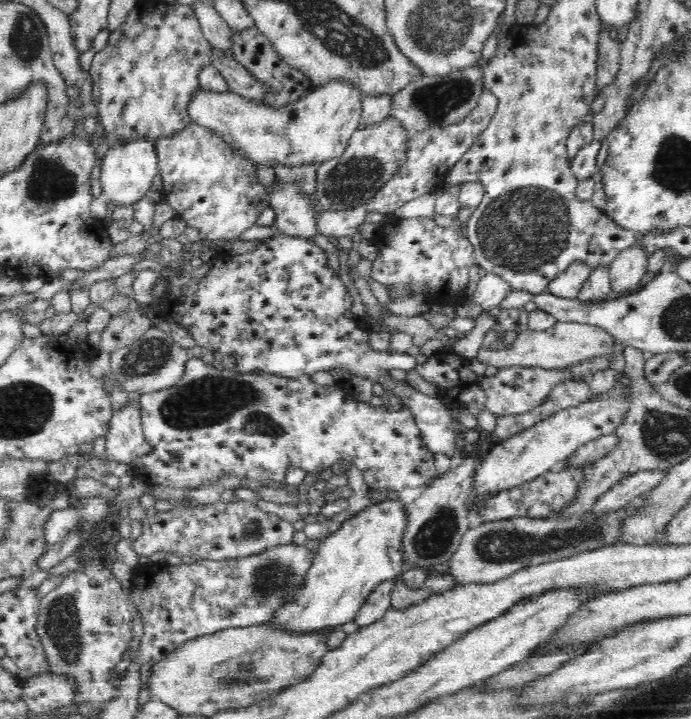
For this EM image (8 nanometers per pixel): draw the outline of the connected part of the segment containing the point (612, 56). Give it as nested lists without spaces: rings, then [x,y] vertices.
[[[604,26],[598,34],[598,64],[596,90],[606,88],[618,74],[621,45],[609,36],[609,28]]]

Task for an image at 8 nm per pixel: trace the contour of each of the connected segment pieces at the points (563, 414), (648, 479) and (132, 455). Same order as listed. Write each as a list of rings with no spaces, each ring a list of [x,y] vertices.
[[[614,386],[612,390],[596,396],[594,400],[588,399],[574,408],[560,410],[548,416],[546,420],[538,422],[534,427],[496,443],[475,468],[470,496],[465,504],[467,512],[480,515],[481,510],[484,510],[484,507],[481,507],[482,504],[490,501],[492,496],[518,488],[546,474],[584,443],[593,441],[602,435],[612,434],[625,415],[629,392],[629,388],[619,390],[617,386]]]
[[[640,470],[632,476],[622,478],[608,492],[600,496],[591,514],[602,516],[606,512],[616,512],[630,505],[637,497],[651,491],[665,476],[667,470]]]
[[[138,402],[126,404],[113,412],[105,436],[106,456],[112,462],[124,462],[132,467],[151,446],[146,442]]]

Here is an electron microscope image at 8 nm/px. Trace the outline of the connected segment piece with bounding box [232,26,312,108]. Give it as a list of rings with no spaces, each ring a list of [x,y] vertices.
[[[255,26],[248,28],[248,30],[234,32],[232,43],[234,43],[234,46],[232,46],[233,57],[244,65],[256,79],[260,79],[266,87],[272,87],[270,96],[266,96],[261,104],[278,108],[301,99],[312,92],[312,86],[307,77],[299,70],[283,65],[278,53]]]

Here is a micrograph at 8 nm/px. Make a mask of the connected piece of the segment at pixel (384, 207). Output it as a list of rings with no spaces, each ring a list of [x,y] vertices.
[[[484,88],[478,106],[461,123],[444,126],[444,128],[427,128],[422,132],[411,132],[410,150],[406,164],[365,205],[367,212],[377,212],[382,215],[395,213],[406,202],[410,202],[410,200],[414,200],[414,198],[427,192],[436,193],[444,188],[444,178],[478,138],[483,129],[487,127],[497,107],[498,97],[492,93],[492,90]]]

